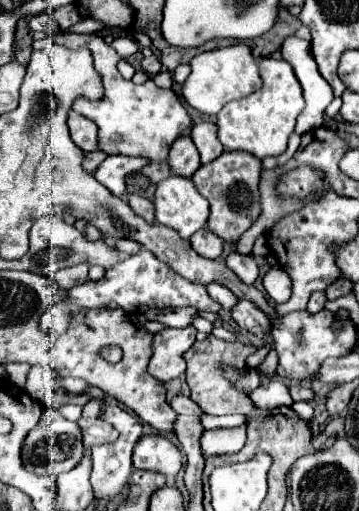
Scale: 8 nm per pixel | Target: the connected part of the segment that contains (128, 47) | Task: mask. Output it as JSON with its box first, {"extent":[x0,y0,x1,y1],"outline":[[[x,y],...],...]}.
{"extent":[112,37,138,59],"outline":[[[116,37],[114,41],[112,41],[112,45],[114,45],[114,49],[118,49],[118,53],[126,59],[126,57],[130,57],[130,55],[134,55],[136,51],[138,51],[138,43],[134,41],[134,39],[130,39],[130,37]]]}

